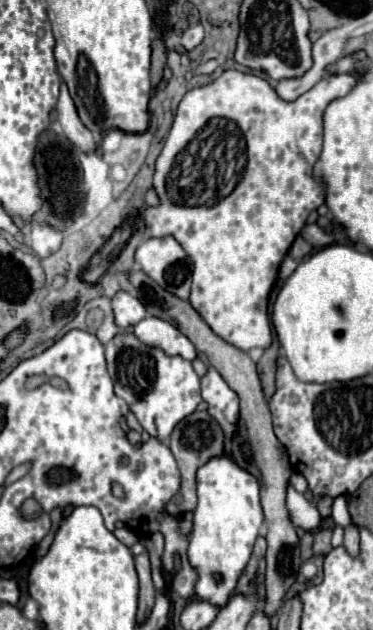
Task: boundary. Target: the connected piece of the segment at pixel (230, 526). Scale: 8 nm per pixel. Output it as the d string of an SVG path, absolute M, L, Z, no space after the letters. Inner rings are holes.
M211 458L197 472L197 496L199 504L193 512L193 530L189 542L189 562L199 572L195 592L201 600L213 606L225 606L229 594L235 590L241 572L245 570L253 544L263 526L263 510L259 504L257 480L241 470L231 458ZM215 576L227 578L227 586L217 586Z

